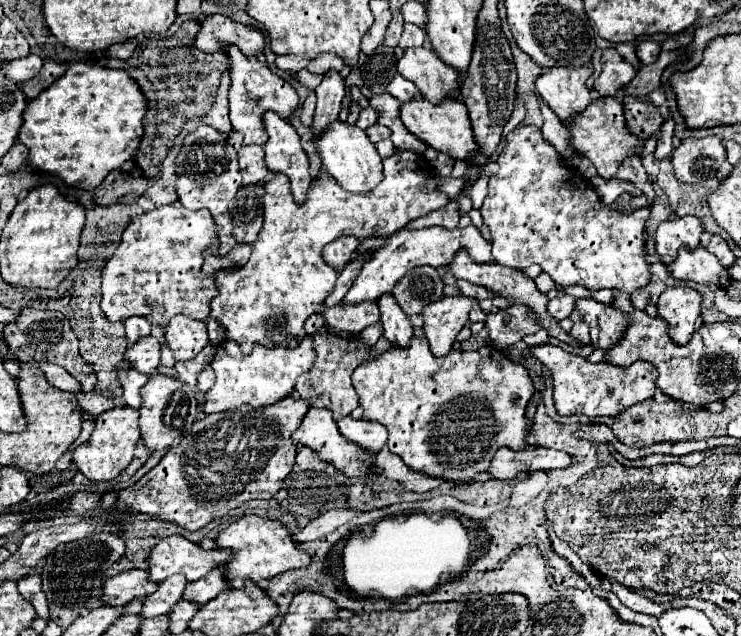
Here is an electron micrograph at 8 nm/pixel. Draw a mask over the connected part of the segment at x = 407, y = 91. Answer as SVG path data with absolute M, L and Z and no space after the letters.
M396 76L388 84L388 94L392 94L394 98L398 98L400 102L410 102L410 100L414 100L418 96L418 88L410 80L406 80L402 76Z

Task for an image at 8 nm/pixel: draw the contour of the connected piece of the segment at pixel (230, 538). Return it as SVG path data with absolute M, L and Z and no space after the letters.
M242 516L240 520L232 522L230 526L226 526L218 538L216 538L216 548L230 548L232 556L224 566L224 574L226 580L236 580L236 578L248 578L252 582L260 582L260 580L270 580L276 574L282 574L286 570L294 570L294 568L302 568L308 564L308 560L312 560L306 552L298 550L298 544L292 542L288 530L278 522L278 520L266 520L260 516Z

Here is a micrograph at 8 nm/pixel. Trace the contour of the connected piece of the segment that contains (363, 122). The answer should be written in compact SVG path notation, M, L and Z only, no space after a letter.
M362 108L362 110L360 110L360 116L358 116L356 126L358 126L358 128L362 128L362 130L366 130L368 126L372 126L372 124L376 124L376 122L378 122L376 112L374 112L372 108Z

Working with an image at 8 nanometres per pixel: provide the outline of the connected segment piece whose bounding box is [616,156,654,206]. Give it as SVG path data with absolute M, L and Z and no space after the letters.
M632 156L630 160L626 160L626 164L620 168L618 180L624 180L624 182L632 182L636 188L642 190L642 194L648 198L648 206L652 206L654 202L654 188L652 188L652 182L642 166L642 160L638 156Z

